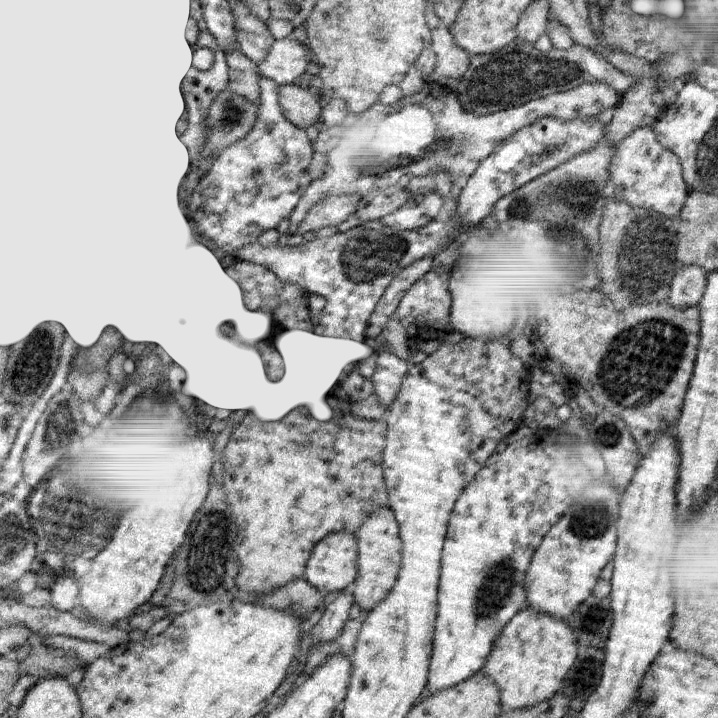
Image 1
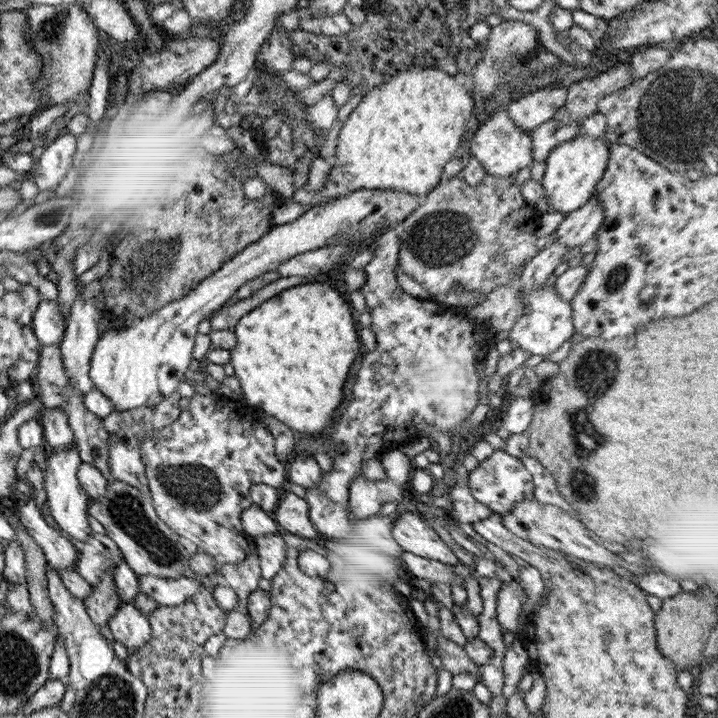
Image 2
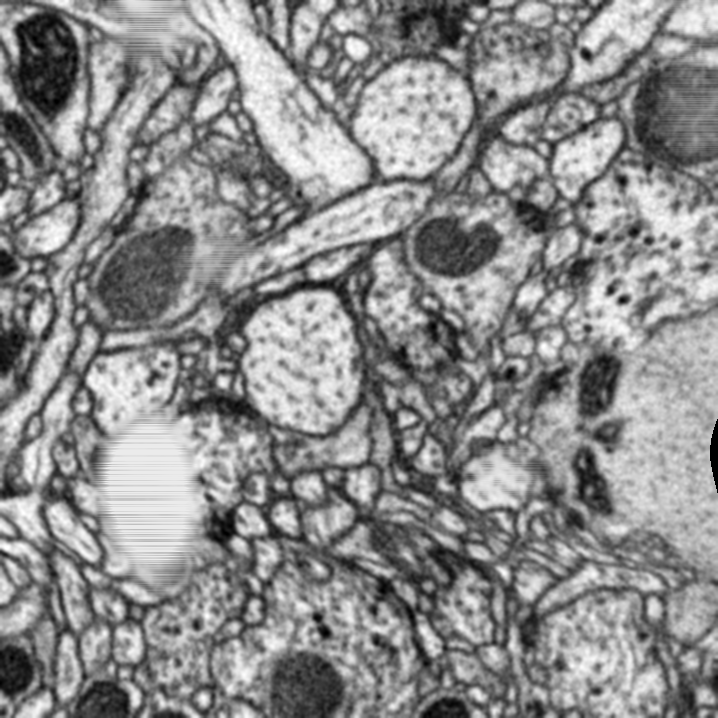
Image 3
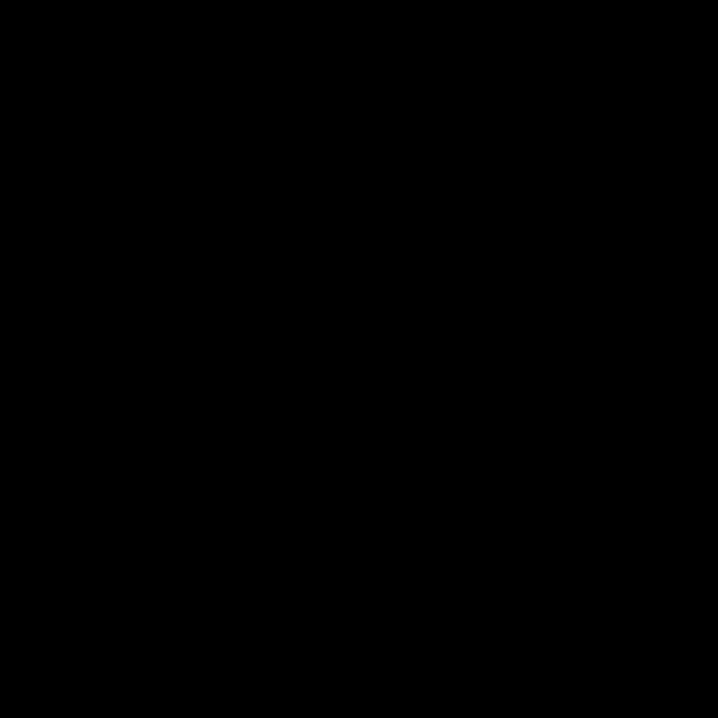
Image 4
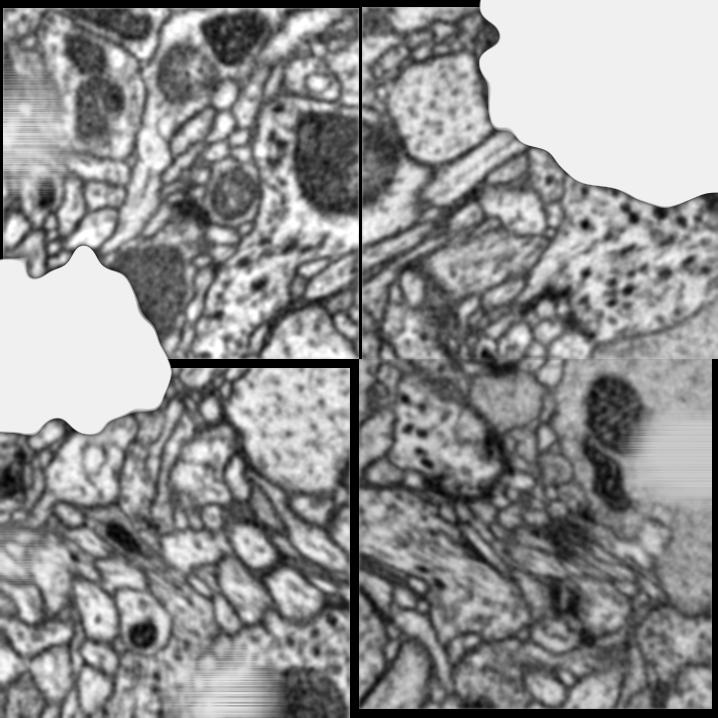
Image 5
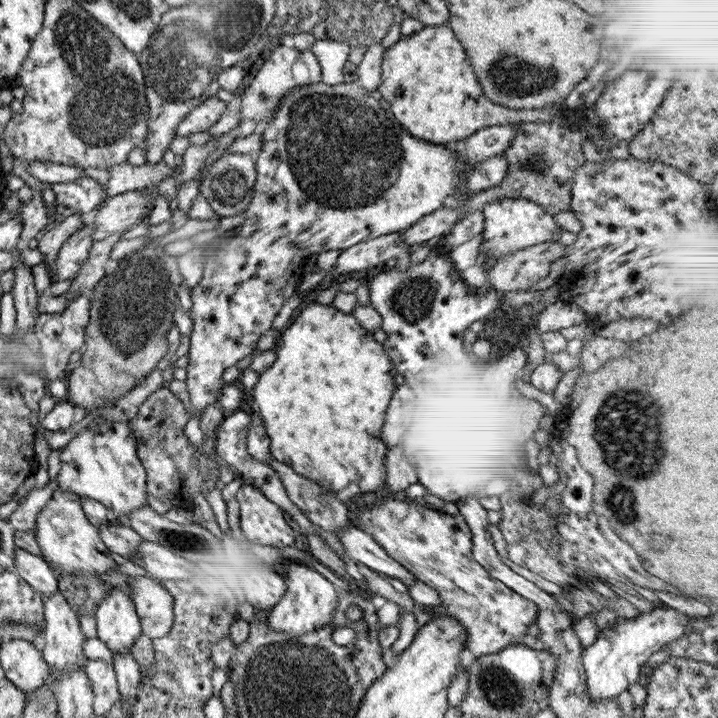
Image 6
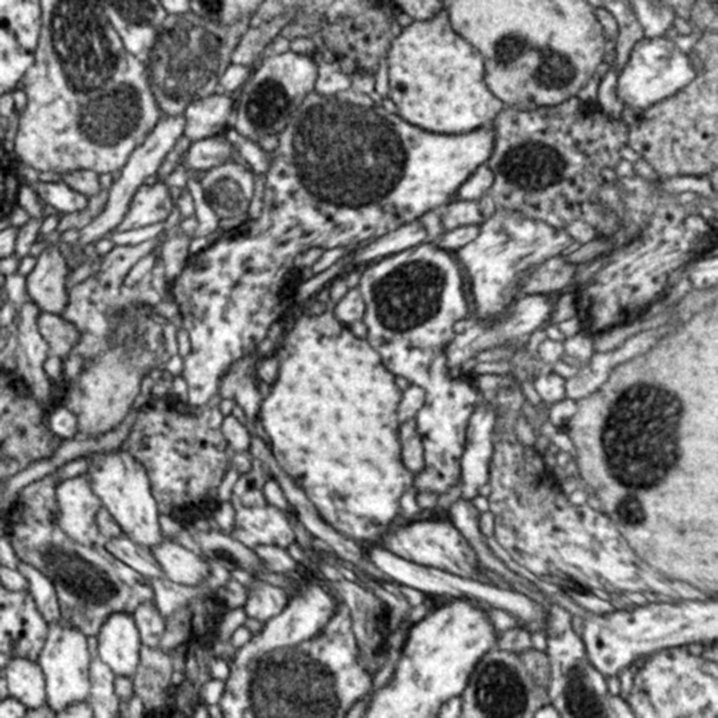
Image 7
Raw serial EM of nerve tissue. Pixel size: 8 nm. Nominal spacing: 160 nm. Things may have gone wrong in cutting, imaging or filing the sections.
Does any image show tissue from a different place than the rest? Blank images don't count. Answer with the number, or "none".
1

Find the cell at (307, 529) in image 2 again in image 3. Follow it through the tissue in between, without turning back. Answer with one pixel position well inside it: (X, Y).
(283, 516)

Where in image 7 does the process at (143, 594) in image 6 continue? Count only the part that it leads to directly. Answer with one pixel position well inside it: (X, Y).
(147, 618)

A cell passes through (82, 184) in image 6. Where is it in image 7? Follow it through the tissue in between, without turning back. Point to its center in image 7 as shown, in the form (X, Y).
(55, 195)

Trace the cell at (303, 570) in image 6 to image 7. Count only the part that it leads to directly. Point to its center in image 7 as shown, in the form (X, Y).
(310, 608)

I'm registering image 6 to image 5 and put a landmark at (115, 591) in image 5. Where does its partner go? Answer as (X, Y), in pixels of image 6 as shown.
(131, 575)

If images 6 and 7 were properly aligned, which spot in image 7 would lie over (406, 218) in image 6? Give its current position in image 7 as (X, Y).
(406, 218)

